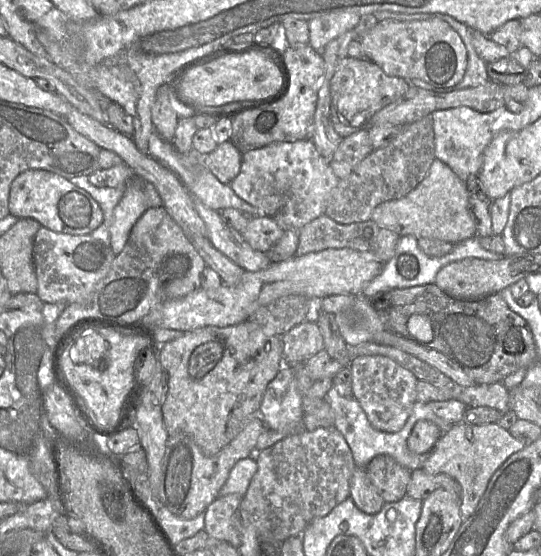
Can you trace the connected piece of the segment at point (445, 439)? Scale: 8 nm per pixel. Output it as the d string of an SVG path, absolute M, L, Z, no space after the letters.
M459 422L442 433L434 448L425 455L421 468L432 475L445 474L460 485L462 489L460 510L464 521L476 510L494 473L511 455L525 447L523 442L514 438L497 423L472 425Z

